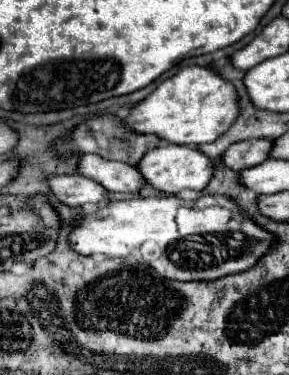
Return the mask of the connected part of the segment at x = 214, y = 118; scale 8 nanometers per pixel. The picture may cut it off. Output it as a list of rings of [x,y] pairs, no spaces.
[[[186,66],[172,78],[166,78],[158,88],[138,102],[130,114],[122,120],[122,126],[126,130],[134,130],[136,134],[156,134],[158,138],[170,142],[170,144],[180,144],[180,146],[200,146],[206,142],[216,140],[220,134],[224,134],[232,122],[238,116],[238,96],[236,90],[230,82],[222,80],[218,74],[214,74],[210,68],[200,68],[200,66]]]

